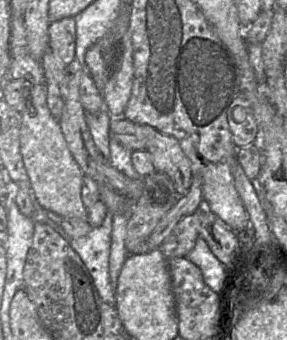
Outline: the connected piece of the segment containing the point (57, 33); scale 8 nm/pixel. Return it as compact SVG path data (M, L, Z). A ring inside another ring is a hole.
M67 17L50 23L49 49L51 49L65 65L73 62L76 56L75 17Z

